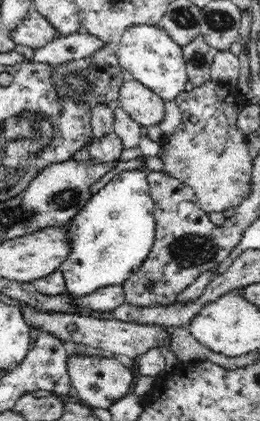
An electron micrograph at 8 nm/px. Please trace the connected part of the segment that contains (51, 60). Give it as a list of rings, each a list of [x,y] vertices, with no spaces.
[[[89,33],[60,35],[43,48],[34,49],[31,60],[56,65],[63,61],[85,58],[101,50],[106,42]]]

